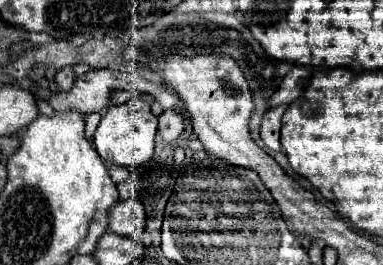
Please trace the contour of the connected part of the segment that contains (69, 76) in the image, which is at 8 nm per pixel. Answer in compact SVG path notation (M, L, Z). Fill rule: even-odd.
M71 66L61 68L61 70L57 72L57 76L55 76L55 82L57 82L57 86L59 86L59 92L67 92L67 90L73 86L73 82L75 82L75 72L73 72L73 68L71 68Z

